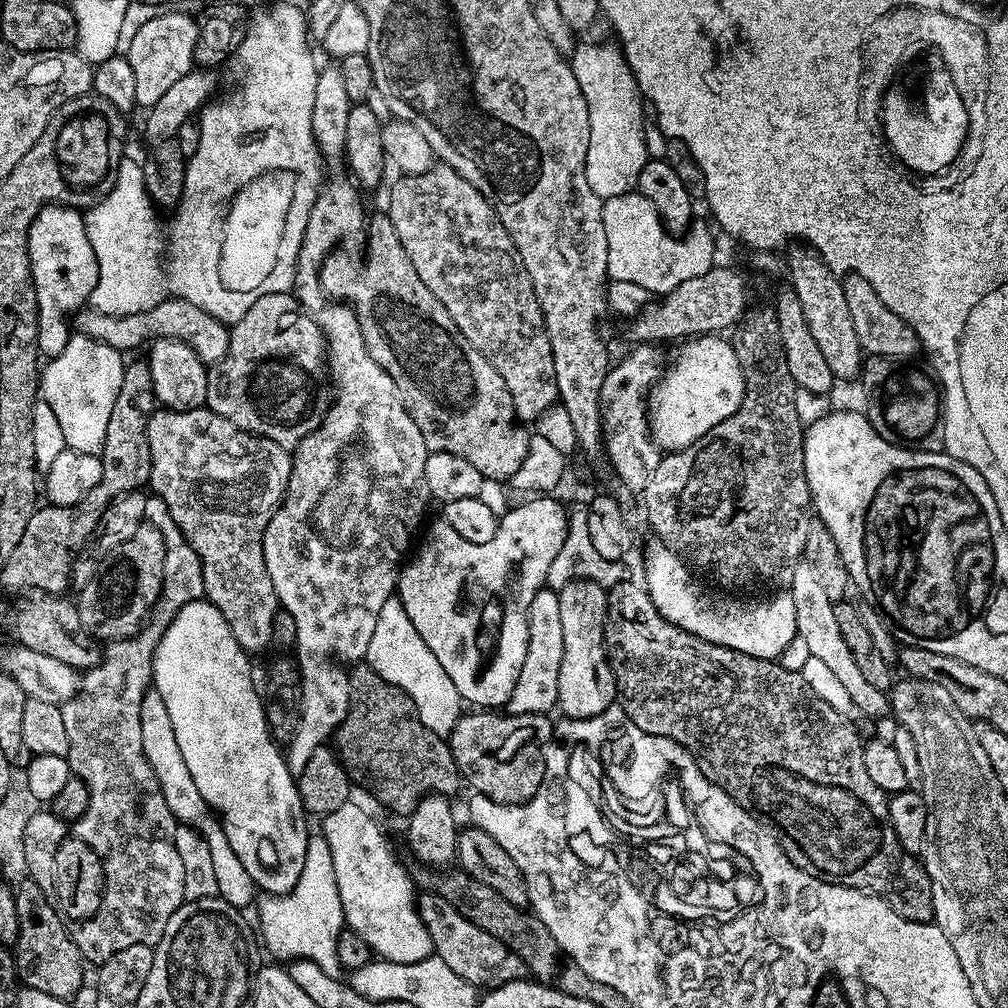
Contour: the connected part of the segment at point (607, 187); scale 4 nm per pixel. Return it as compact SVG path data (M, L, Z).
M581 43L570 56L574 78L582 86L582 98L586 98L586 110L590 114L586 182L590 182L590 190L603 201L633 191L650 159L648 140L644 137L646 101L640 95L640 87L623 51L612 44Z

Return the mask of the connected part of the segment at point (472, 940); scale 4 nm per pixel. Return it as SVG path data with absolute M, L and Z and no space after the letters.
M421 893L417 897L417 912L420 920L430 934L433 951L450 970L460 978L465 978L480 990L501 988L515 980L523 980L526 969L522 958L514 954L504 943L492 934L487 934L480 926L470 922L464 915L458 914L455 904L446 902L436 893Z

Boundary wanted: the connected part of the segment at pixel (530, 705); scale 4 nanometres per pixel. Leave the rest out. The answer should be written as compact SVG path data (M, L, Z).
M547 586L541 588L540 593L534 598L534 602L530 602L530 610L528 611L528 645L526 646L526 662L522 662L522 674L518 674L518 682L514 682L514 690L510 694L508 703L506 705L507 711L513 716L518 714L534 714L535 712L541 714L551 713L551 708L557 707L556 699L558 698L558 670L562 666L562 618L560 616L558 607L558 591Z

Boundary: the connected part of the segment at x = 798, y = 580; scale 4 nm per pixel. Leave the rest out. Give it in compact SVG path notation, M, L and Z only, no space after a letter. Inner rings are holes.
M800 562L791 569L792 585L790 591L794 598L794 614L796 615L796 634L806 641L806 647L814 658L819 658L836 677L842 687L862 710L865 717L888 716L890 712L890 696L888 692L878 690L878 686L870 686L858 662L854 662L854 654L850 654L850 646L842 638L842 630L838 630L838 618L834 614L834 601L826 598L822 585L818 583L818 574L806 562Z

